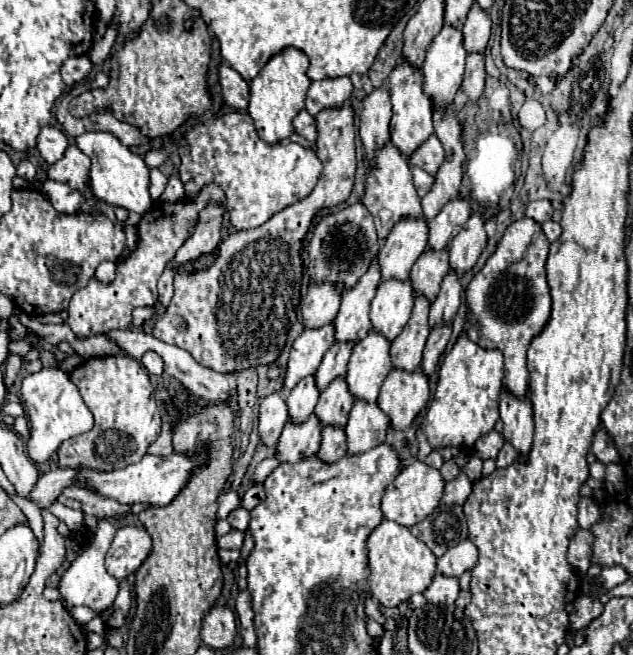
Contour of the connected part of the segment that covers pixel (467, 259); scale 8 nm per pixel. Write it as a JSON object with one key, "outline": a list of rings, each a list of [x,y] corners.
{"outline":[[[474,213],[470,219],[464,223],[462,231],[452,239],[448,247],[448,257],[450,257],[450,269],[462,277],[466,271],[470,271],[482,249],[486,247],[486,231],[484,231],[484,219],[482,215]]]}

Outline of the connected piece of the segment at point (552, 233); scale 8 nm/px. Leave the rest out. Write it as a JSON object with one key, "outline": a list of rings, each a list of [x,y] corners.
{"outline":[[[546,221],[546,223],[542,225],[542,229],[544,229],[544,233],[546,233],[546,237],[548,237],[550,243],[554,243],[554,241],[560,237],[560,233],[562,233],[560,223],[556,223],[556,221]]]}

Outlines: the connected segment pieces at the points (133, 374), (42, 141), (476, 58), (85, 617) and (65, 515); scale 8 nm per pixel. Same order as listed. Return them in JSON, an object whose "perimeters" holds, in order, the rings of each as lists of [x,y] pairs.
{"perimeters":[[[[122,353],[114,357],[96,357],[76,367],[70,373],[70,379],[80,389],[86,407],[92,411],[94,427],[78,437],[66,439],[58,447],[60,467],[92,467],[98,471],[114,471],[118,467],[138,463],[138,459],[144,457],[146,447],[160,435],[162,425],[162,411],[154,399],[154,387],[140,361]]],[[[44,127],[40,131],[40,135],[38,135],[38,151],[48,161],[48,165],[62,159],[66,147],[68,147],[68,139],[58,127]]],[[[468,55],[466,57],[466,73],[464,73],[464,81],[462,81],[462,91],[466,93],[466,97],[476,103],[484,91],[484,55]]],[[[74,607],[74,609],[70,609],[70,615],[72,615],[80,625],[84,625],[84,623],[88,623],[90,619],[94,619],[98,613],[94,613],[94,611],[88,609],[88,607]]],[[[54,503],[52,507],[48,507],[48,511],[54,513],[56,517],[60,517],[60,521],[64,521],[70,529],[80,529],[82,527],[82,517],[84,517],[82,511],[74,511],[70,507],[66,507],[66,509],[58,509],[58,507],[60,507],[60,503]]]]}

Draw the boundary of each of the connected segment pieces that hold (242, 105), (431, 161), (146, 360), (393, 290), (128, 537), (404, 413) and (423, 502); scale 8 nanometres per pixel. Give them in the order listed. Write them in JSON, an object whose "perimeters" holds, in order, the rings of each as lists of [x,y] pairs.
{"perimeters":[[[[222,63],[220,67],[220,85],[222,85],[222,93],[224,93],[224,101],[230,107],[236,109],[248,109],[248,99],[250,99],[250,87],[248,83],[242,79],[242,75],[238,71],[234,71],[230,65]]],[[[432,135],[414,155],[410,157],[410,165],[424,169],[430,175],[436,175],[438,167],[444,163],[444,147],[436,135]]],[[[146,351],[144,355],[142,355],[142,365],[148,369],[148,373],[152,373],[152,375],[162,375],[162,371],[164,371],[164,361],[162,361],[162,357],[158,355],[158,353],[154,353],[154,351]]],[[[390,279],[386,283],[380,283],[378,293],[370,303],[372,329],[388,341],[394,341],[408,323],[412,307],[414,295],[410,281],[398,283],[396,279]]],[[[126,525],[116,531],[110,551],[106,553],[106,569],[112,577],[122,579],[134,573],[150,553],[150,535],[144,527]]],[[[392,369],[390,375],[386,377],[386,383],[382,385],[380,395],[378,395],[378,407],[386,413],[390,425],[394,429],[408,429],[414,423],[414,419],[420,415],[420,411],[424,411],[428,397],[430,397],[428,379],[420,371],[406,373],[406,371]]],[[[414,461],[412,465],[408,465],[400,471],[400,475],[396,477],[394,483],[390,483],[386,487],[386,493],[382,497],[384,517],[400,523],[404,527],[412,527],[412,525],[424,521],[438,507],[442,493],[444,493],[444,477],[440,475],[440,471],[434,467],[428,467],[422,461]]]]}

